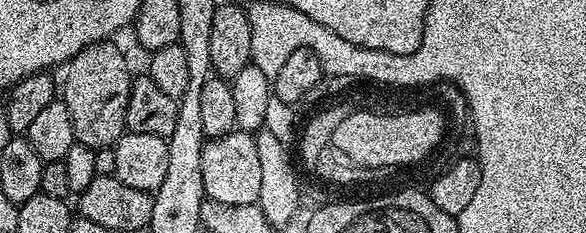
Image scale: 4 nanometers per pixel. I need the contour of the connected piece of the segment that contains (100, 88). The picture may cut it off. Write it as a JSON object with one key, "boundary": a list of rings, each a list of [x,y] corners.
{"boundary":[[[104,41],[101,43],[94,43],[89,45],[85,49],[81,49],[81,53],[77,53],[73,58],[66,63],[65,72],[67,71],[67,76],[64,77],[63,83],[61,79],[61,98],[64,105],[69,109],[69,117],[73,117],[73,133],[75,134],[75,142],[85,145],[86,147],[91,147],[96,151],[99,151],[102,147],[114,148],[115,143],[120,139],[121,136],[127,131],[127,126],[125,125],[125,109],[129,103],[129,93],[131,92],[131,81],[133,78],[133,72],[127,68],[127,59],[123,56],[123,51],[121,48],[115,44],[115,41]]]}

